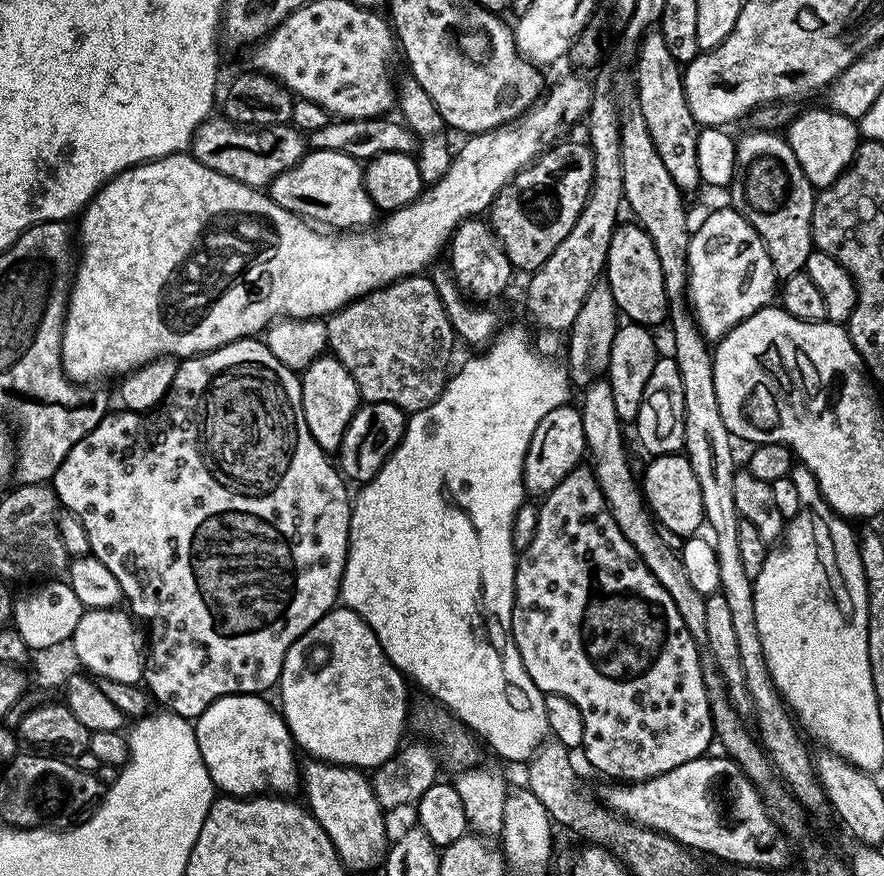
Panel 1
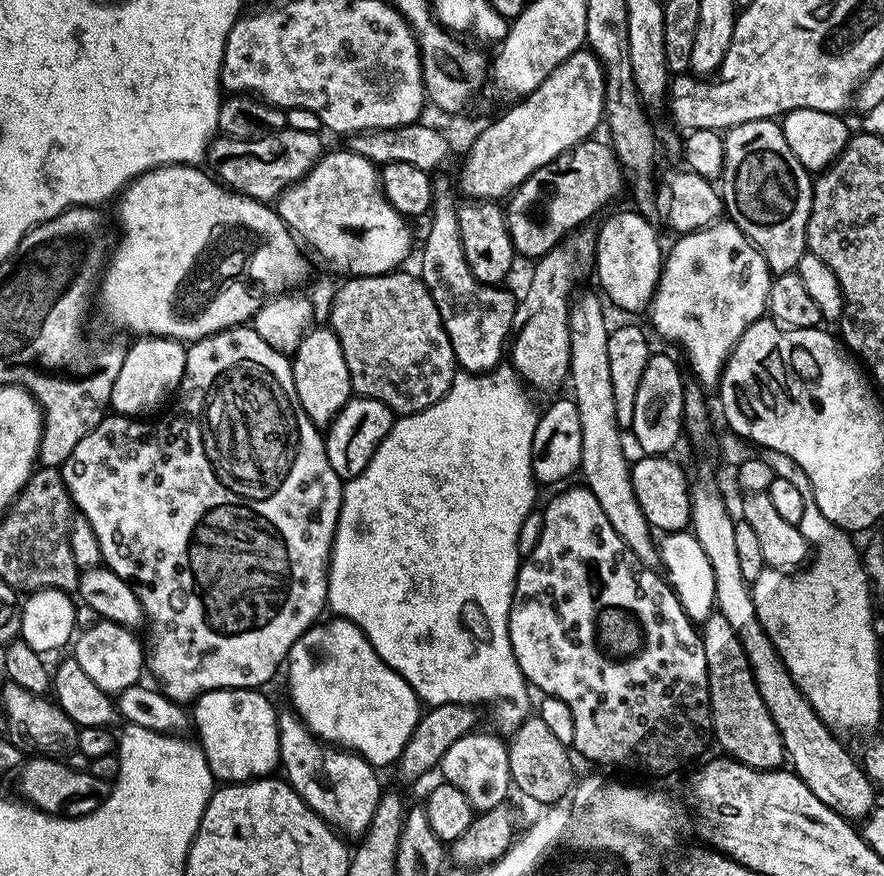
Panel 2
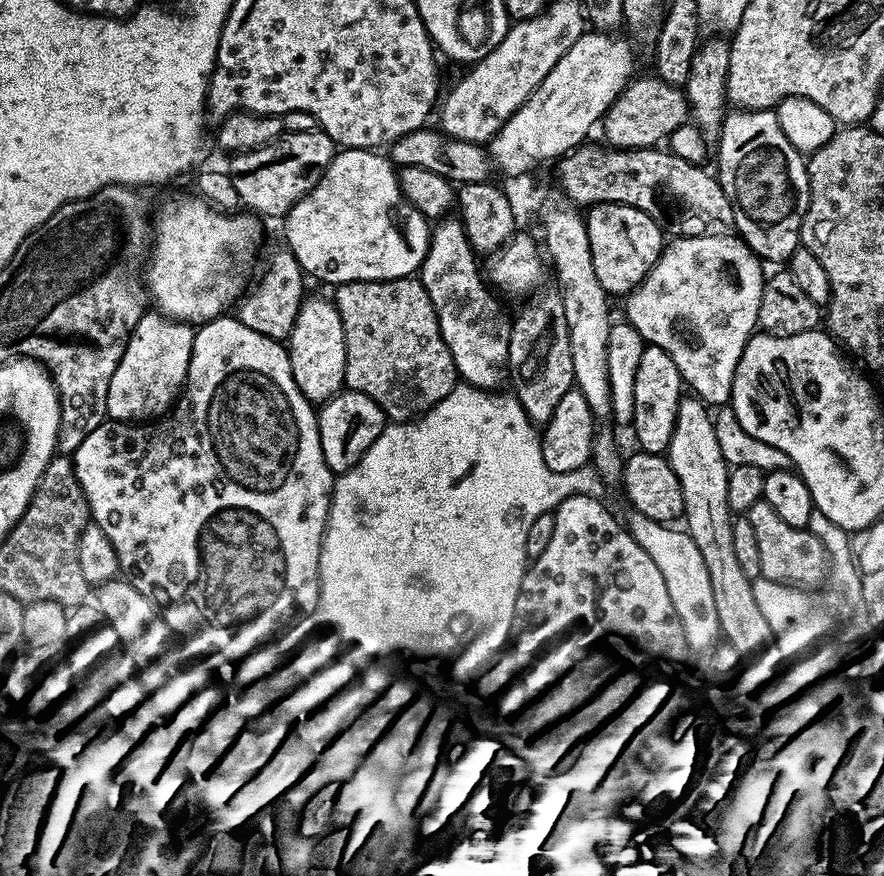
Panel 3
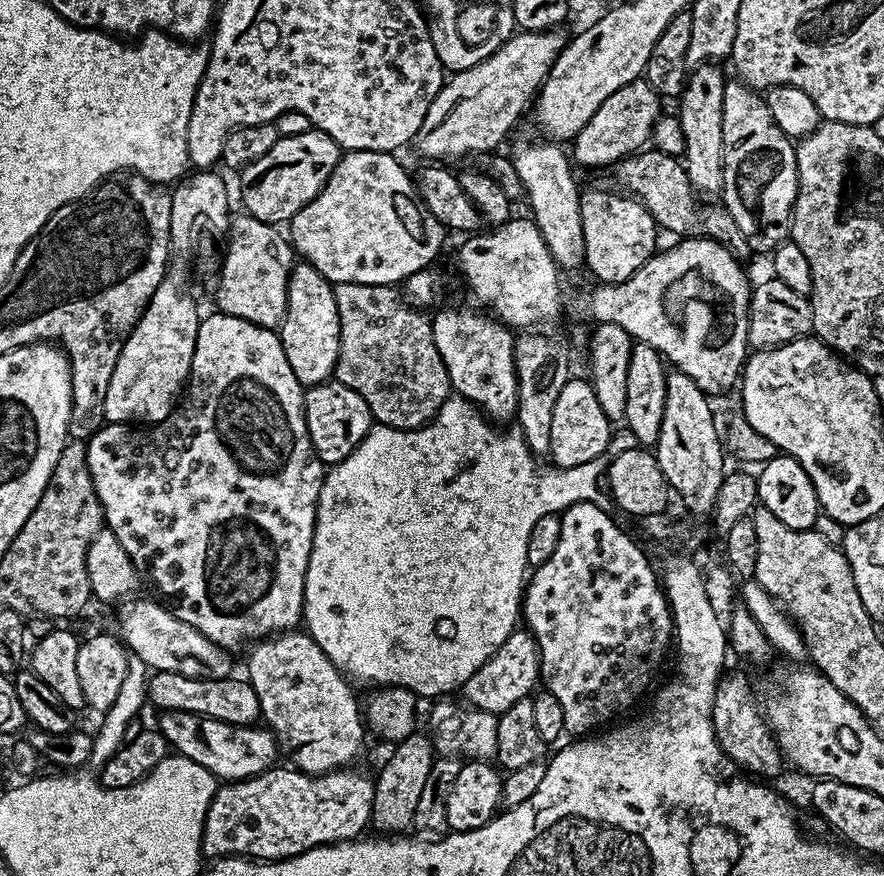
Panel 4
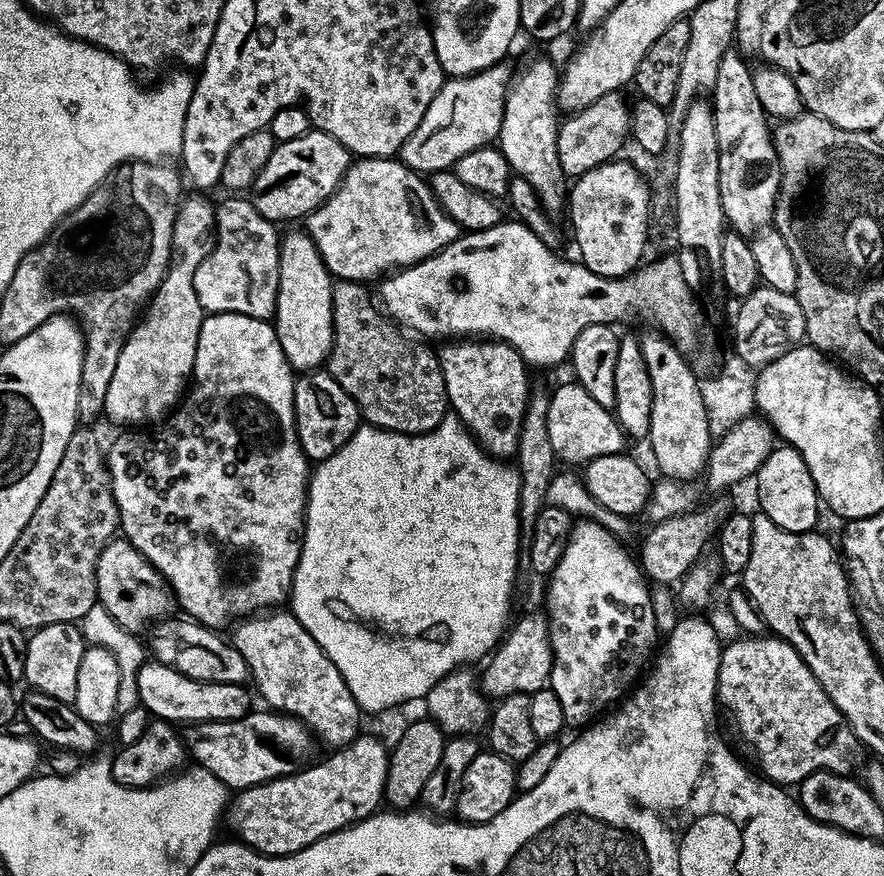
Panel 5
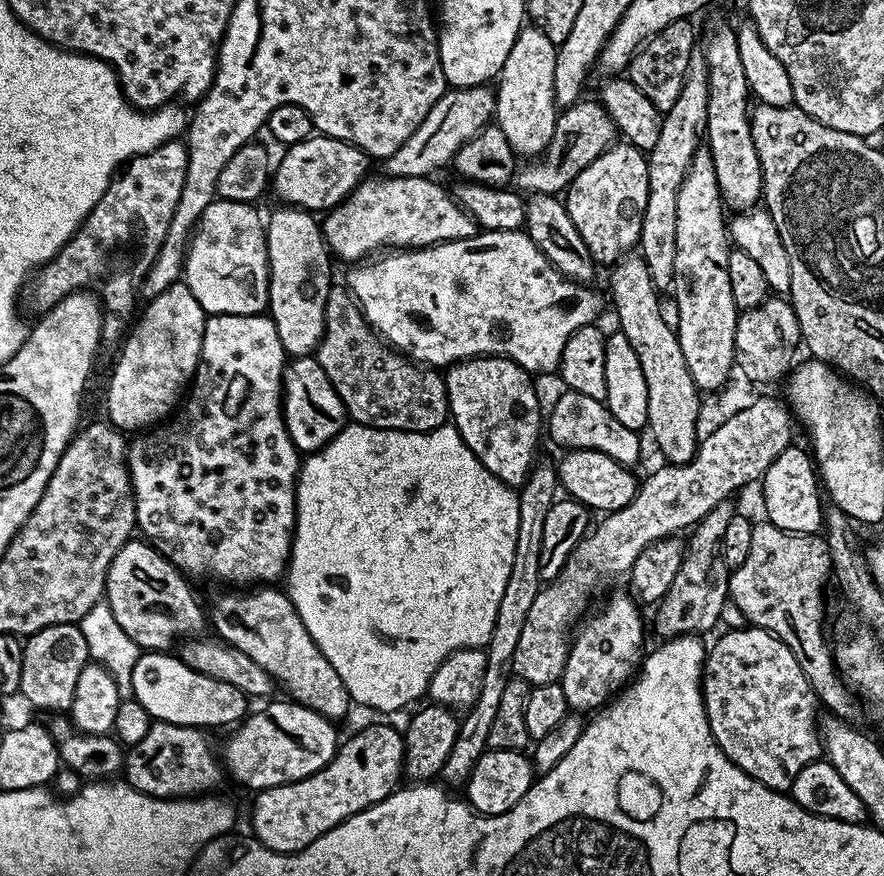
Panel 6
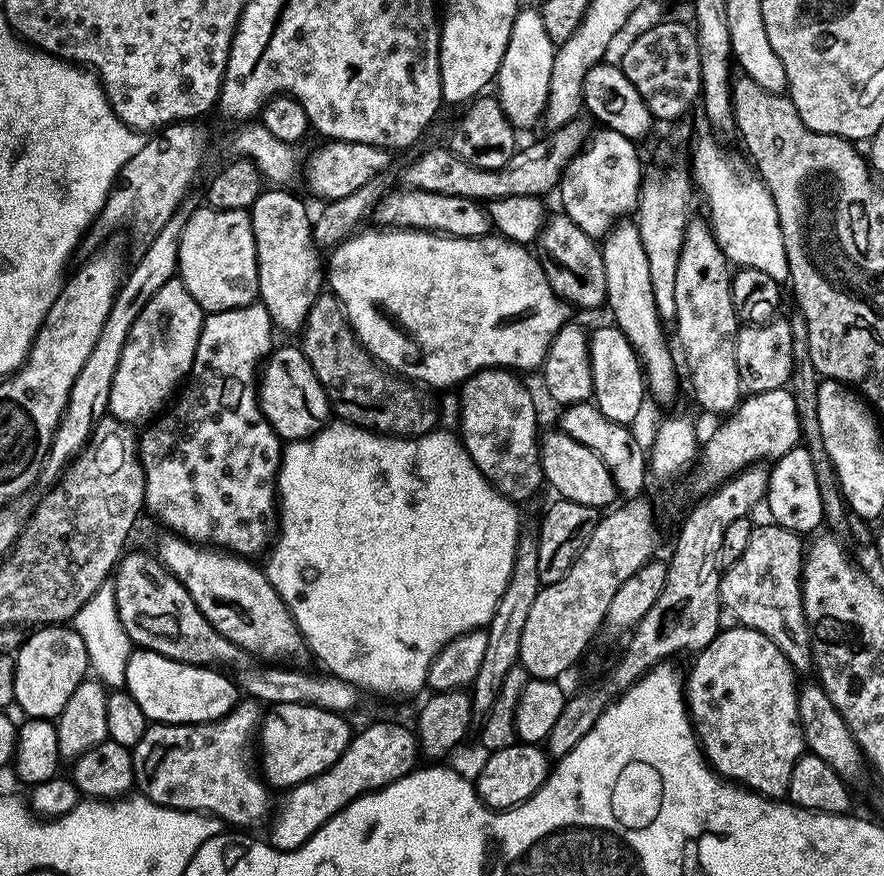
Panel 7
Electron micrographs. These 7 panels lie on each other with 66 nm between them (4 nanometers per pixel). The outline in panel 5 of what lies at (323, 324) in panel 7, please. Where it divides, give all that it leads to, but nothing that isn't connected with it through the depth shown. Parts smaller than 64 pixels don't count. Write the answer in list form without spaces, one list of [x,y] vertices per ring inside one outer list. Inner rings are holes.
[[[337,279],[333,283],[332,349],[326,371],[354,400],[371,427],[405,432],[408,436],[434,430],[450,412],[439,355],[431,352],[427,343],[411,344],[374,300],[372,305],[364,288],[367,287],[355,280]]]

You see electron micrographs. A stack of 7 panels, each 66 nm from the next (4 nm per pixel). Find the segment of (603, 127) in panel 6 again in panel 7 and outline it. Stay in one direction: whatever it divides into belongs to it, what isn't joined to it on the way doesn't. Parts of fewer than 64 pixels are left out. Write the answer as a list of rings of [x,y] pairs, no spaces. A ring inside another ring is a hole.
[[[577,118],[566,122],[566,126],[553,128],[545,140],[536,140],[533,144],[521,147],[498,170],[482,170],[478,166],[470,166],[470,162],[462,162],[451,147],[434,148],[418,157],[408,165],[404,173],[398,176],[399,183],[406,188],[417,188],[434,194],[454,194],[462,198],[470,198],[477,202],[487,202],[498,198],[514,198],[515,196],[547,197],[547,192],[555,193],[560,187],[560,179],[570,166],[570,162],[583,150],[590,139],[589,121]]]

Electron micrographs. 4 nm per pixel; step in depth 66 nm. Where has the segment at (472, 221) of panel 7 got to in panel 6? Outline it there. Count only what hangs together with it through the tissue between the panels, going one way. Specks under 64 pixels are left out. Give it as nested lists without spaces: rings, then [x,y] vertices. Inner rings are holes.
[[[385,174],[380,178],[361,180],[343,202],[323,217],[324,241],[328,244],[329,253],[337,261],[360,262],[381,250],[430,248],[433,244],[465,240],[476,235],[478,229],[472,216],[462,210],[462,206],[458,206],[447,187],[435,184],[435,179]]]

